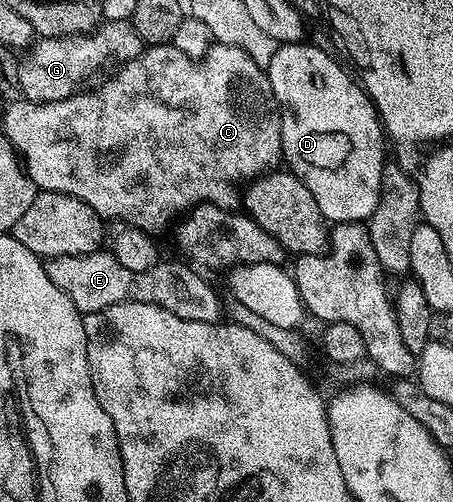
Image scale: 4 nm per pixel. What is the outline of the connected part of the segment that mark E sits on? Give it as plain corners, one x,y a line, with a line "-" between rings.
100,249
88,255
49,259
45,266
49,281
53,281
81,313
100,311
118,303
148,303
189,321
220,322
218,293
198,275
200,272
194,266
183,263
160,261
153,269
145,269
145,273
133,273
133,269
125,269
110,250

